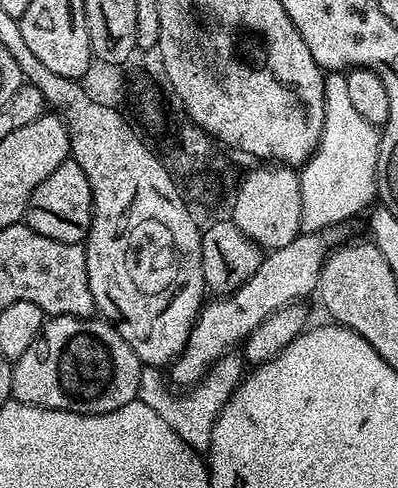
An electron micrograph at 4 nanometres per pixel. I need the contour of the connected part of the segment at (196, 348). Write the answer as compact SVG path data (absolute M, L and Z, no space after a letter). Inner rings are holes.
M299 233L292 241L288 241L288 245L284 245L284 249L269 252L263 258L260 269L256 269L256 273L252 273L252 277L248 277L248 281L244 281L244 285L240 285L240 289L236 289L230 295L214 297L203 302L202 309L198 312L198 319L194 322L194 328L184 345L184 349L168 368L169 382L178 389L188 389L194 386L204 378L208 369L219 357L233 352L237 348L234 346L237 343L239 346L245 341L269 315L276 313L289 303L305 300L305 295L313 296L318 286L318 274L326 260L328 248L331 246L328 236L329 234L326 233Z

